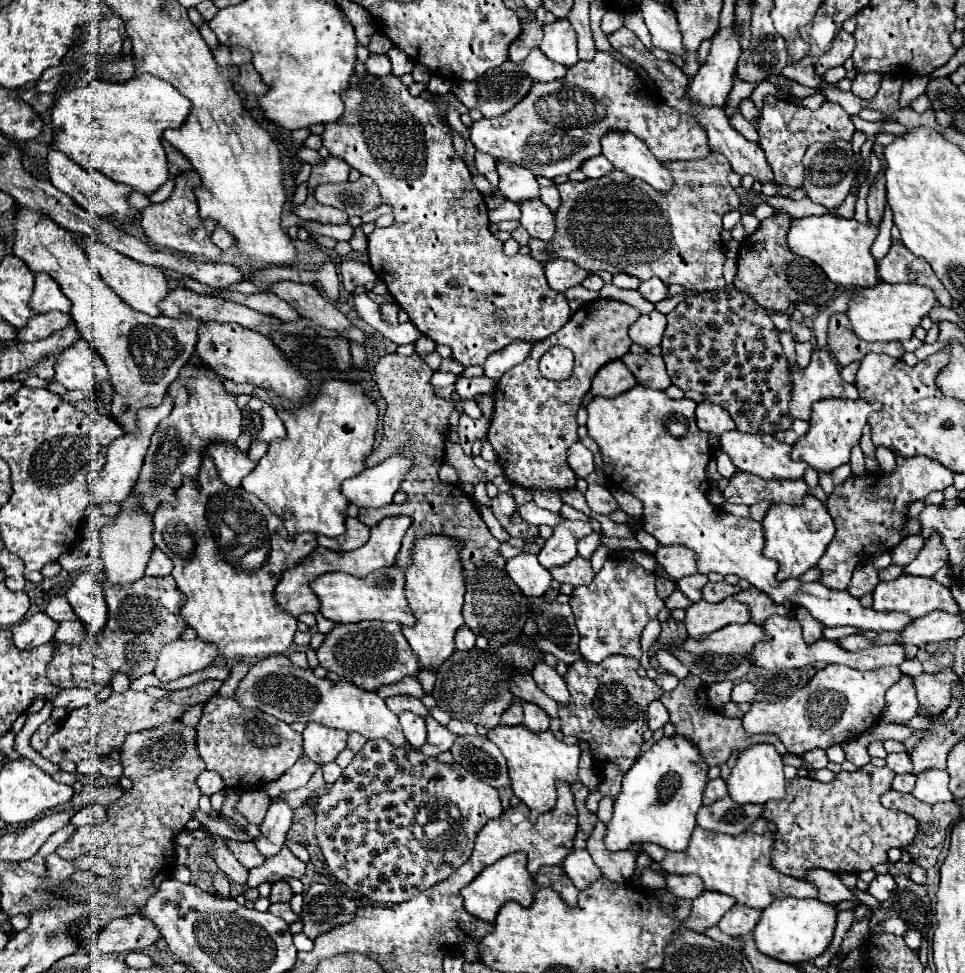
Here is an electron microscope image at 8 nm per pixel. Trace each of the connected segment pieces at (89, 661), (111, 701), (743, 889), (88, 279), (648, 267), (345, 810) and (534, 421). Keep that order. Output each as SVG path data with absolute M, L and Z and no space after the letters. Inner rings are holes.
M171 575L167 577L143 577L133 585L111 587L103 583L105 601L109 607L107 625L99 635L89 635L81 647L71 647L67 643L57 643L57 653L49 663L49 679L61 689L83 687L99 693L113 677L121 671L129 679L151 673L155 659L163 645L179 639L187 623L183 621L179 609L183 605L183 595Z
M203 681L203 683L187 687L187 689L171 691L163 699L155 699L147 693L137 693L133 689L127 689L123 693L113 691L101 703L73 709L63 719L61 729L57 729L57 733L53 733L49 737L41 755L45 759L49 759L51 763L61 763L65 759L79 763L79 761L95 757L95 755L105 757L111 751L119 751L129 733L145 731L145 729L153 729L153 727L161 727L161 725L169 725L169 723L177 721L189 707L193 707L197 703L207 703L219 691L219 687L221 687L221 681Z
M697 827L691 835L689 847L681 853L669 853L667 849L661 849L657 845L643 845L643 851L647 855L661 863L661 867L667 873L675 875L693 875L697 873L703 879L703 885L707 891L719 891L735 897L737 905L747 905L753 909L765 909L775 899L785 897L817 897L817 887L809 881L801 881L789 875L779 873L771 865L771 853L773 853L773 833L755 835L751 831L745 831L737 837L729 837L723 833L703 831Z
M19 209L15 225L13 253L27 263L33 273L49 273L71 299L71 317L82 339L87 339L91 347L101 353L105 365L109 367L113 383L113 419L127 431L135 431L135 413L145 405L159 405L163 393L177 379L181 367L195 353L201 321L193 317L169 319L165 315L149 317L129 309L99 277L97 269L89 265L85 251L73 243L73 237L59 227L53 219Z
M711 151L705 159L693 161L673 161L673 179L675 189L669 193L659 193L651 185L641 179L625 177L621 171L613 171L603 175L601 179L587 179L583 183L567 181L557 185L561 193L561 207L555 213L557 231L553 241L545 243L539 239L529 239L531 255L537 261L549 259L569 259L587 271L609 271L615 273L629 273L639 277L641 281L659 277L665 285L683 285L687 291L713 291L723 289L723 239L721 239L721 217L727 211L735 211L741 207L741 197L729 185L727 175L731 173L731 165L725 155Z
M369 739L343 769L331 791L317 799L315 835L331 873L341 883L377 905L395 905L447 879L471 857L479 829L501 813L497 789L479 781L461 765L439 763L433 757L427 759L415 749L395 747L385 739ZM441 813L445 813L447 819L441 819Z
M595 299L585 303L567 325L557 331L557 343L569 347L575 355L575 369L569 379L549 381L539 373L539 359L555 343L553 339L535 343L531 355L509 369L493 389L495 397L495 415L489 425L487 439L493 445L499 465L503 467L505 477L511 483L517 483L527 489L569 489L575 487L575 473L567 465L565 453L573 441L577 441L577 409L581 399L591 387L595 373L609 361L621 359L629 347L631 339L627 329L637 321L641 313L627 303L615 299Z

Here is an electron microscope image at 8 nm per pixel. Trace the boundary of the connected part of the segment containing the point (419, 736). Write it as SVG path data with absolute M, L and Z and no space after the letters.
M401 713L399 721L403 725L403 733L405 733L407 741L413 747L425 745L425 741L427 741L427 725L425 725L423 717L419 717L415 713Z

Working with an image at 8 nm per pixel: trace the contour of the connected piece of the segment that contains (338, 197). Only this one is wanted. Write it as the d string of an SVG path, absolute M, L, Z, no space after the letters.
M359 177L359 181L351 183L327 183L315 189L315 199L323 205L337 207L347 215L363 215L377 205L381 205L379 189L369 177Z

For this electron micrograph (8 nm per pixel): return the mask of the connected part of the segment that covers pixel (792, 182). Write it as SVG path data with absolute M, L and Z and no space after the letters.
M769 95L769 97L765 97L765 107L759 117L757 133L759 133L759 145L763 147L763 151L767 155L767 163L771 165L771 169L775 173L775 181L779 185L787 185L787 187L801 187L803 179L805 179L801 161L803 161L807 147L813 143L829 143L835 139L851 141L855 127L851 123L849 113L837 103L825 101L817 111L809 111L807 107L779 101Z

